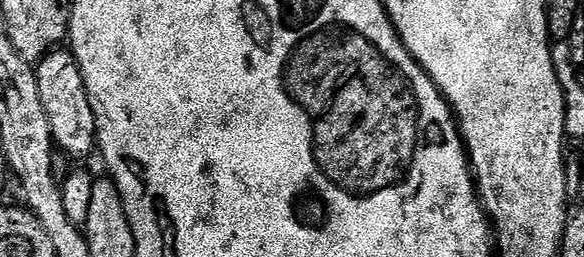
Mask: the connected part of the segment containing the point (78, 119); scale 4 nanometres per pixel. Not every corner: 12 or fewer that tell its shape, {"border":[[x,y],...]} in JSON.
{"border":[[61,47],[36,62],[54,146],[72,159],[97,145],[79,63]]}

